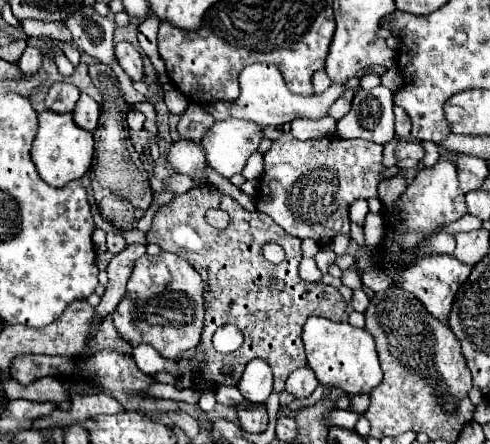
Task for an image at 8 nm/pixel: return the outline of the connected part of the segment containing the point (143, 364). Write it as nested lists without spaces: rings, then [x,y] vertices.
[[[137,344],[133,348],[133,358],[139,366],[141,372],[145,374],[157,374],[157,372],[169,372],[173,378],[179,378],[181,372],[177,368],[175,360],[167,360],[165,356],[161,356],[151,344]]]

